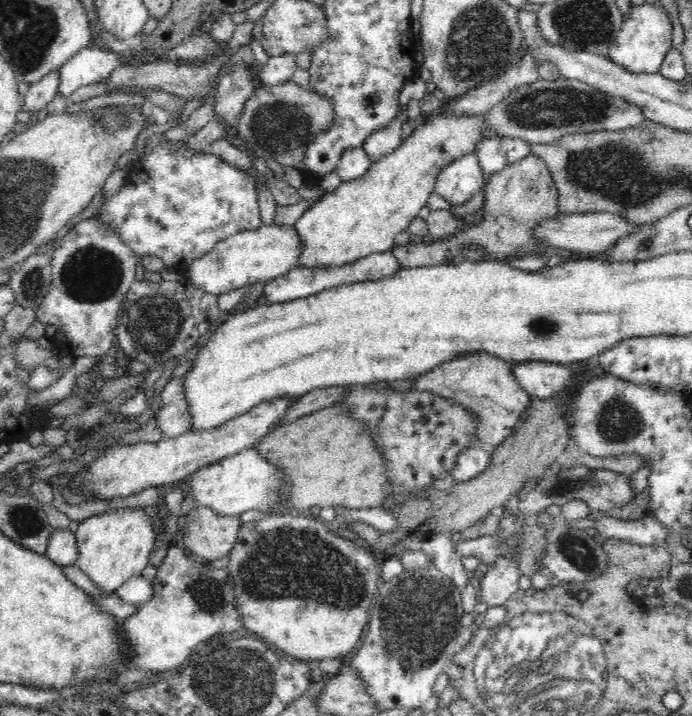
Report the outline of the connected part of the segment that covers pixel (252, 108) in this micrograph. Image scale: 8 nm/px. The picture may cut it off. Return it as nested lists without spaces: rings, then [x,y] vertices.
[[[290,81],[280,86],[258,88],[246,104],[234,135],[244,142],[248,152],[303,172],[308,145],[320,134],[330,130],[334,122],[336,117],[330,100]]]

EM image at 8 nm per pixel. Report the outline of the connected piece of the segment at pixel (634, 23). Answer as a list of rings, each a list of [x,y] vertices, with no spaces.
[[[659,2],[632,7],[615,36],[614,44],[607,52],[610,61],[633,74],[658,74],[666,54],[672,48],[673,22],[668,16],[666,9]]]

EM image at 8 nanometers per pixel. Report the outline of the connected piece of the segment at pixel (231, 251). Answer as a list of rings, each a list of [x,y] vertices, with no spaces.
[[[262,225],[258,230],[238,232],[232,236],[218,240],[206,254],[198,256],[188,264],[187,270],[182,272],[185,280],[192,282],[218,296],[246,284],[264,283],[270,278],[282,276],[298,264],[300,256],[300,239],[292,226]]]

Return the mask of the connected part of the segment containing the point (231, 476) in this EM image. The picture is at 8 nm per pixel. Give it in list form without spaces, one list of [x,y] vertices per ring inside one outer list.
[[[250,447],[238,452],[234,456],[218,460],[212,464],[206,464],[202,468],[198,468],[196,472],[190,472],[186,476],[186,488],[182,489],[182,495],[184,498],[189,498],[190,503],[194,503],[197,507],[208,507],[210,510],[218,515],[234,516],[246,512],[246,510],[260,510],[266,514],[272,512],[288,512],[288,510],[274,510],[276,508],[276,500],[278,500],[278,493],[276,490],[280,488],[282,479],[280,479],[280,473],[274,465],[270,465],[264,457],[260,456],[260,453]]]

